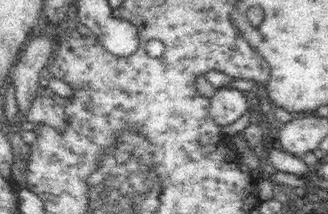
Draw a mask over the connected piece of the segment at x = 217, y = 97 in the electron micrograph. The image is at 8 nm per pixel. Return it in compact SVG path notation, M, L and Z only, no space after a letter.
M219 88L210 100L211 118L219 126L231 125L248 112L248 99L239 89Z

